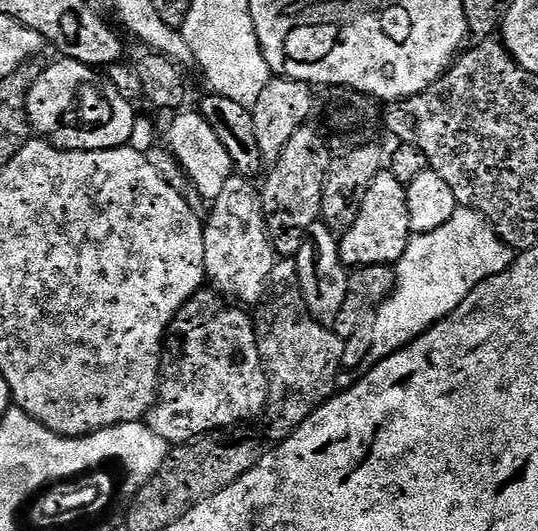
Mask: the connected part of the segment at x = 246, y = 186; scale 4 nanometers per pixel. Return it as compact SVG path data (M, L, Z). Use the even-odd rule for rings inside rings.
M233 174L210 208L203 226L203 270L206 279L210 287L228 301L243 306L258 305L267 291L267 279L277 259L277 253L271 249L272 237L263 218L260 193L256 185L254 188L245 177Z

